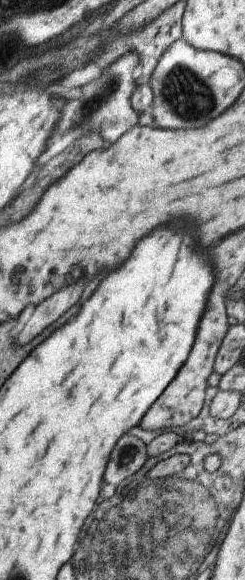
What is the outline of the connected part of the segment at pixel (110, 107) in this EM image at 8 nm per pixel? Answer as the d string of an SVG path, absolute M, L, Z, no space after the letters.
M137 51L123 53L101 71L99 78L94 78L82 85L77 96L60 99L59 118L57 126L53 127L54 135L52 137L64 135L66 131L75 128L81 128L82 135L97 132L106 143L114 143L122 137L122 134L136 126L140 114L131 106L131 96L138 86L133 78L138 60Z

